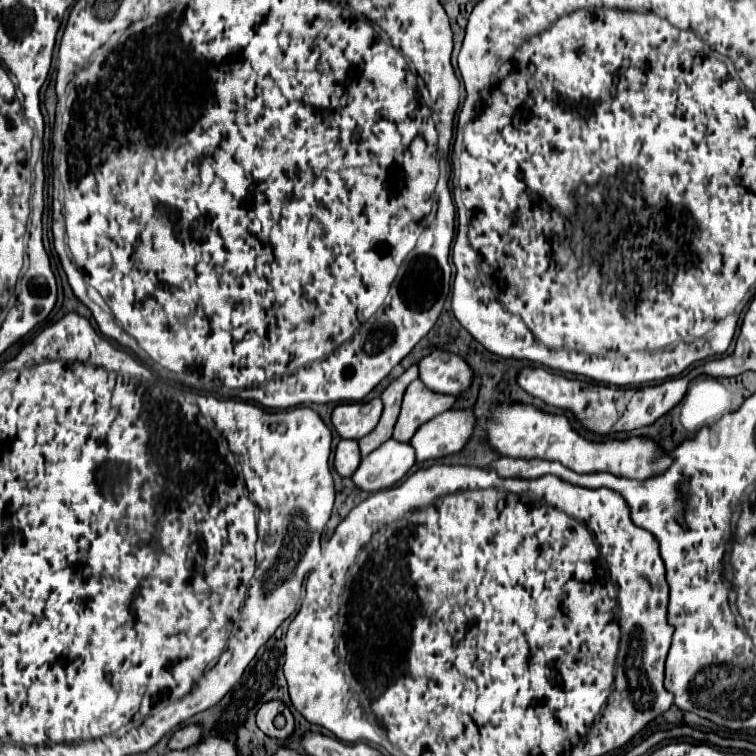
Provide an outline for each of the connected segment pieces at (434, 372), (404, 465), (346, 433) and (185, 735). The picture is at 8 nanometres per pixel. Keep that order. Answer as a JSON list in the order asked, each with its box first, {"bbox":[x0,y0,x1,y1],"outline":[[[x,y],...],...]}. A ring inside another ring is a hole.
[{"bbox":[418,351,474,397],"outline":[[[432,351],[418,365],[420,379],[428,383],[432,391],[458,397],[468,391],[474,379],[474,371],[470,369],[470,365],[460,355],[448,351]]]},{"bbox":[352,439,416,491],"outline":[[[388,439],[376,451],[362,459],[358,471],[352,475],[356,487],[364,491],[380,491],[398,483],[416,463],[414,447]]]},{"bbox":[332,397,382,439],"outline":[[[374,397],[372,401],[342,403],[332,413],[332,423],[342,439],[362,439],[380,421],[382,401]]]},{"bbox":[168,725,202,749],"outline":[[[186,725],[174,733],[174,737],[168,743],[168,749],[186,749],[192,743],[198,743],[202,739],[200,725]]]}]

